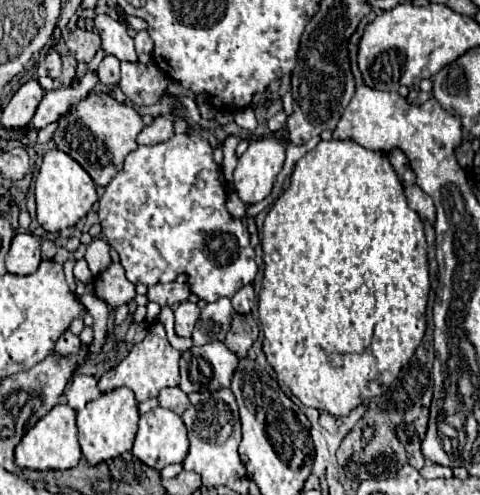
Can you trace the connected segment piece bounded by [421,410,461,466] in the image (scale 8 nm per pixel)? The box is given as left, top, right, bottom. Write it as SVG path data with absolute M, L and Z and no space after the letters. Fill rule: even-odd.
M437 410L431 412L431 418L429 418L429 428L427 428L427 436L423 438L423 444L421 444L421 452L427 460L435 462L435 464L441 464L441 466L459 466L457 460L461 460L461 456L449 456L445 450L443 450L443 442L441 442L441 436L437 434L437 428L435 428L435 418L437 418Z

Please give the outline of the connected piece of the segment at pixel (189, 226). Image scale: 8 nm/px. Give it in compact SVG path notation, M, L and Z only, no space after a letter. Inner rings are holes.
M179 120L175 124L175 134L173 138L165 140L163 144L155 144L155 146L139 146L135 152L131 152L125 158L125 166L117 172L117 176L107 184L105 194L99 198L99 220L101 220L102 233L105 234L107 242L115 248L115 252L121 258L121 264L125 268L125 274L131 282L141 282L145 286L153 286L159 282L173 282L179 274L187 274L189 276L189 286L191 292L195 292L201 300L205 302L215 302L223 296L231 298L239 288L243 288L243 284L251 284L255 274L257 274L257 264L255 264L255 252L249 244L249 232L247 228L241 224L241 220L235 220L227 208L225 208L225 190L221 184L221 170L219 166L213 162L213 148L209 146L209 142L201 140L195 132L189 130L185 120Z

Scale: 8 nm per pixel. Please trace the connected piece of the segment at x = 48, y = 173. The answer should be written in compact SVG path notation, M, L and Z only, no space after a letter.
M53 148L43 156L43 164L35 180L35 198L37 198L39 224L47 232L57 232L75 226L97 202L97 192L95 192L95 182L81 168L81 164L71 160L71 156L67 156L65 152Z

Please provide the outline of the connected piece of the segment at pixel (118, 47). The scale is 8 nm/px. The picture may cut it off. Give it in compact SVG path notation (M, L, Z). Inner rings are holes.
M97 14L95 16L95 30L99 32L103 50L107 54L117 56L119 60L131 60L131 62L137 60L133 38L127 34L125 24L121 24L119 20L113 20L107 14Z

